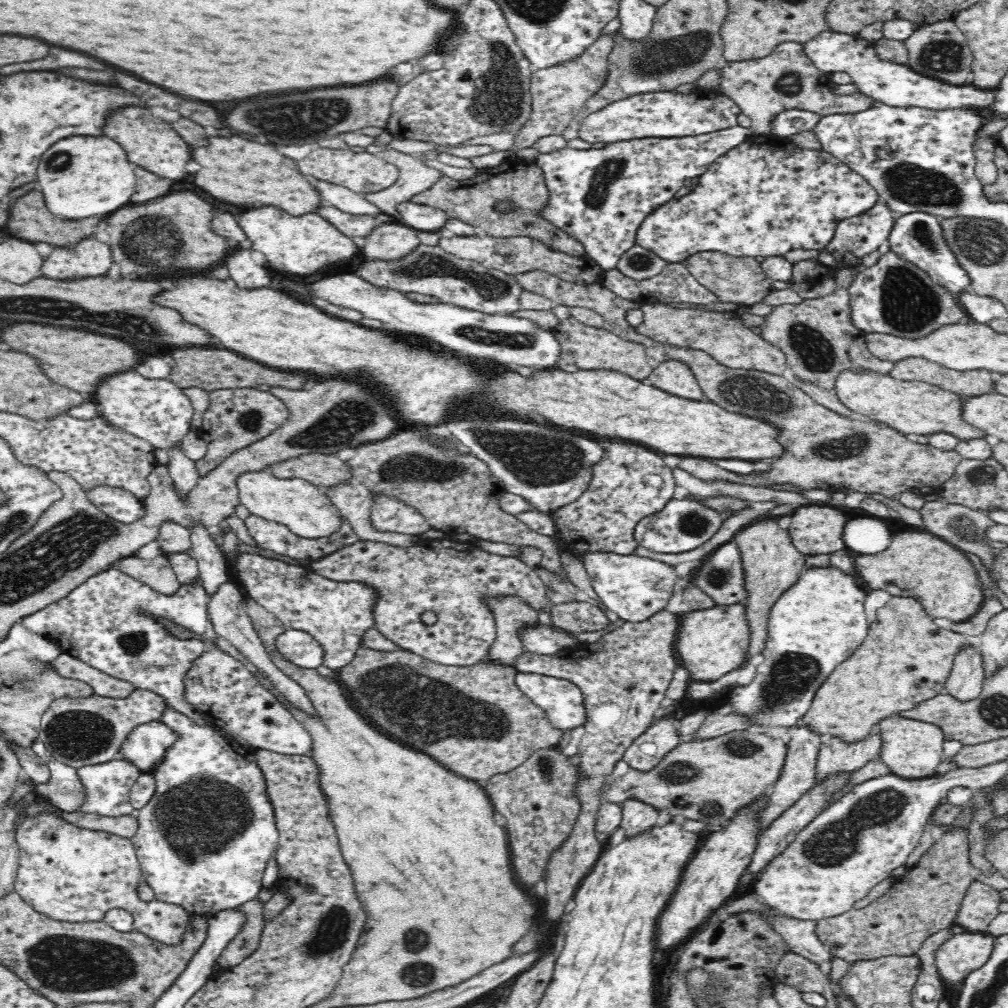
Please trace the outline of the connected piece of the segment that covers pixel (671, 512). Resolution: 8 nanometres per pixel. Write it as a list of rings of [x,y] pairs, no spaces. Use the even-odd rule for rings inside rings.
[[[672,497],[662,510],[644,517],[635,526],[633,535],[637,544],[648,550],[662,554],[678,554],[694,550],[708,542],[722,524],[720,513],[696,501],[696,498],[685,497],[679,500]]]

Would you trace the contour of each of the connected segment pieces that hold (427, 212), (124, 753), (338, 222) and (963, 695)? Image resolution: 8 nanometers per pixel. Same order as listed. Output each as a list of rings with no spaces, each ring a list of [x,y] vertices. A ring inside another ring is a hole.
[[[402,202],[398,206],[399,222],[421,231],[440,231],[448,215],[438,208],[424,204]]]
[[[160,720],[133,728],[120,748],[119,758],[127,760],[142,773],[151,773],[162,762],[166,750],[173,746],[176,734]]]
[[[322,204],[317,208],[316,212],[348,237],[367,237],[373,228],[380,225],[372,216],[358,216],[357,214],[342,212],[335,206]]]
[[[973,644],[956,654],[945,687],[958,701],[969,701],[982,693],[986,678],[982,660],[980,650]]]

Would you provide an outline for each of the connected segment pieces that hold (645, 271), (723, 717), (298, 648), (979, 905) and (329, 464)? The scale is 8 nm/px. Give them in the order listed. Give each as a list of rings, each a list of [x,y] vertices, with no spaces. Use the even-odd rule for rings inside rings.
[[[636,244],[617,262],[617,270],[633,280],[648,280],[663,272],[668,261]]]
[[[711,709],[704,724],[698,728],[693,739],[711,739],[723,734],[750,728],[750,721],[746,715],[738,715],[729,709]]]
[[[288,628],[276,638],[276,647],[286,660],[297,667],[316,669],[323,664],[322,646],[306,632]]]
[[[978,881],[973,882],[960,902],[960,910],[956,912],[955,924],[974,933],[986,933],[991,920],[998,914],[1001,900],[993,887]]]
[[[306,454],[274,463],[269,469],[278,478],[302,478],[322,488],[345,483],[351,472],[335,454]]]

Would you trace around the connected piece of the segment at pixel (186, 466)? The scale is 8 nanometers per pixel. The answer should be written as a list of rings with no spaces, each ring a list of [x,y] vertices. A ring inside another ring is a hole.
[[[180,446],[168,448],[167,453],[169,456],[167,467],[174,483],[175,493],[181,498],[186,498],[201,477],[196,470],[196,463],[183,453]]]

